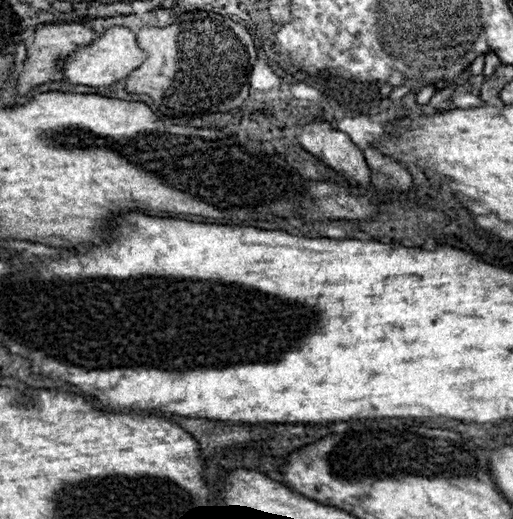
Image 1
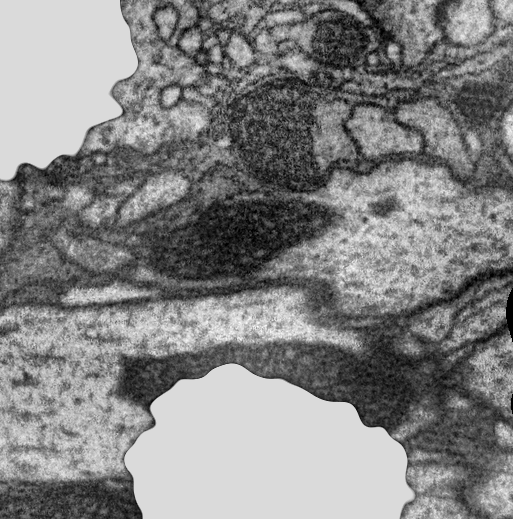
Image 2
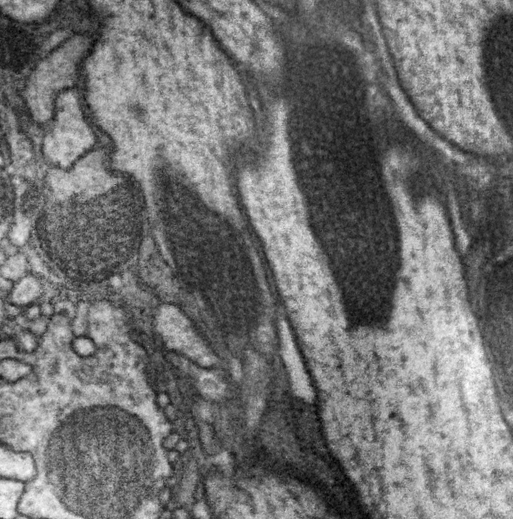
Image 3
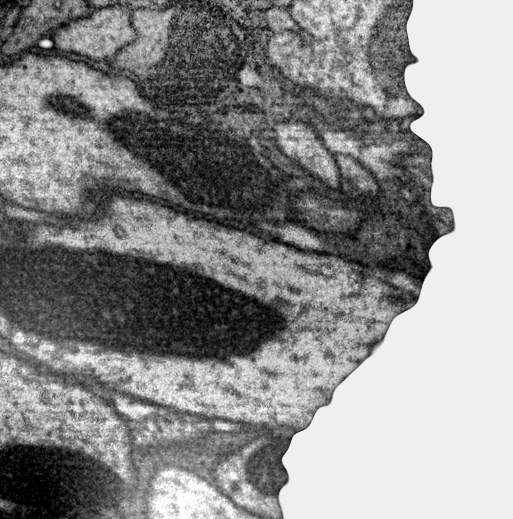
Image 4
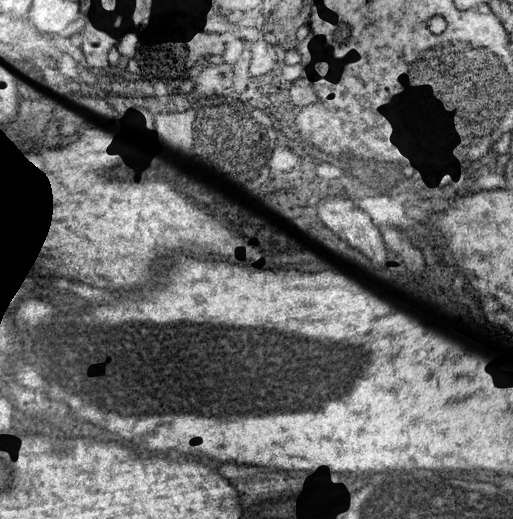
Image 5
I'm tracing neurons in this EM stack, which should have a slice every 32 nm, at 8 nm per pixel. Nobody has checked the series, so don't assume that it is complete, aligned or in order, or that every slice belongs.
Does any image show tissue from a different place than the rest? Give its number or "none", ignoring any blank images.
none

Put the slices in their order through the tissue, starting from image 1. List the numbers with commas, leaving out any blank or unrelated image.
1, 5, 4, 2, 3

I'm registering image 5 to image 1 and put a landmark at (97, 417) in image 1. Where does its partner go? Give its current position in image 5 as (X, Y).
(133, 464)

